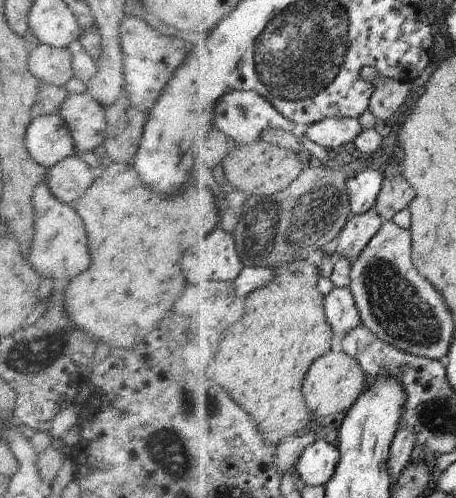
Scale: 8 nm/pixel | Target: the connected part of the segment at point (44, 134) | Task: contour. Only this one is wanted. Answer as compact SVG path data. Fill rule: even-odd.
M61 115L34 117L24 143L32 160L46 169L74 154L74 142Z

